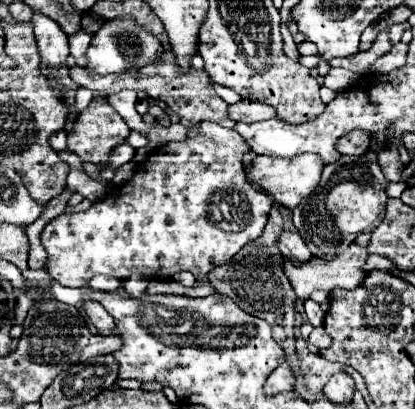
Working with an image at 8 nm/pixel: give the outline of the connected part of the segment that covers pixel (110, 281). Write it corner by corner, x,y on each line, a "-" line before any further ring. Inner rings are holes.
94,276
88,286
90,286
90,288
96,288
96,290
106,290
106,292
110,292
110,290
118,290
118,288
122,286
122,282
116,280
116,278
108,278
108,276

